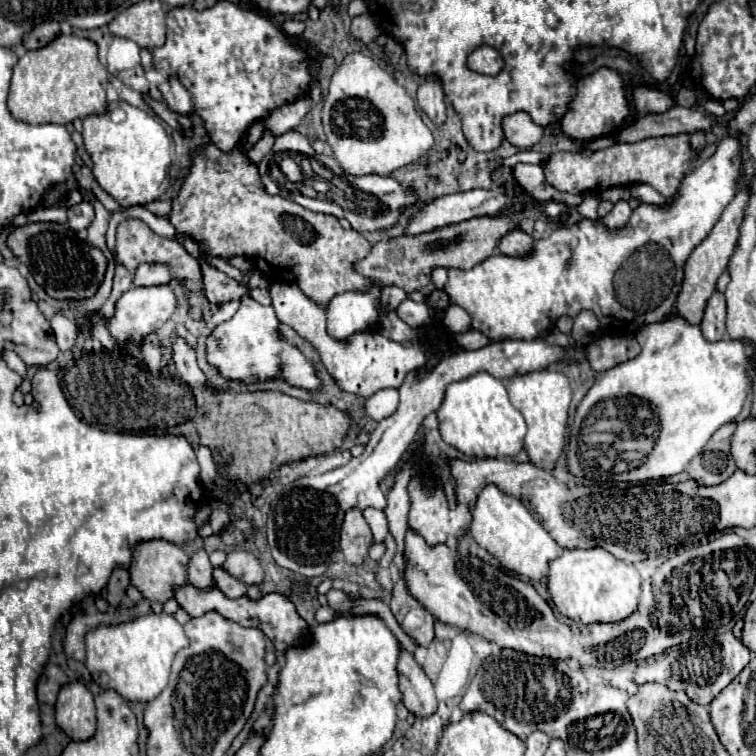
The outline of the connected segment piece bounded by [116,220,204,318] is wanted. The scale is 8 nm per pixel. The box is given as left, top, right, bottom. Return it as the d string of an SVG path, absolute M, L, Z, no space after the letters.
M126 220L118 226L116 232L116 258L118 262L122 262L130 272L138 268L138 264L144 262L164 262L170 266L172 276L180 278L186 282L188 288L188 302L192 306L192 316L200 318L202 316L202 304L204 304L204 296L202 296L202 274L200 274L200 264L176 242L164 236L158 236L156 232L152 232L148 228L148 224L144 224L142 220Z

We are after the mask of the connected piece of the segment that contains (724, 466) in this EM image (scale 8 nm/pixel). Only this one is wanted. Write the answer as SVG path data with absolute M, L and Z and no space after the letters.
M728 422L720 430L716 430L700 454L700 470L688 472L690 478L696 480L700 486L722 484L736 472L736 462L732 460L730 452L734 430L736 422Z

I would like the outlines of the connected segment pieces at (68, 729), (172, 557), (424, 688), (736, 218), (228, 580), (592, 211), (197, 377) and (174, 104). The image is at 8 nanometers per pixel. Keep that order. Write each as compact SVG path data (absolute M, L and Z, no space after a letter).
M80 682L60 688L56 702L56 724L72 740L88 740L96 730L96 708L90 690Z
M148 540L148 542L140 542L132 548L132 562L130 562L130 584L134 584L140 594L148 600L156 600L156 602L166 602L172 596L172 588L176 584L186 584L188 576L186 576L186 564L188 564L188 554L166 540Z
M404 650L398 660L398 674L400 674L400 690L404 694L402 702L408 708L408 712L414 714L416 718L432 716L438 708L432 682L424 674L424 670L416 664L414 656Z
M742 184L740 192L726 206L726 210L722 212L720 220L712 228L712 232L694 248L694 252L690 254L690 258L686 262L684 282L682 282L682 288L680 288L680 296L676 300L676 312L682 314L690 324L700 324L704 308L706 308L706 300L716 290L716 280L724 272L724 268L728 266L728 256L732 256L732 248L736 248L736 236L740 236L740 224L744 220L744 208L748 206L750 194L752 194L750 186Z
M214 568L214 584L228 596L228 598L240 598L246 594L248 586L240 584L240 580L232 580L232 576L228 576L228 572L224 572L224 568Z
M584 194L584 200L582 200L582 204L578 206L578 212L580 212L580 216L582 218L588 218L588 220L600 220L600 216L598 216L598 212L596 212L596 206L598 206L598 202L596 202L596 198L594 198L594 194Z
M176 330L170 332L170 346L174 352L174 364L182 374L182 378L190 386L206 386L206 378L202 376L202 370L196 366L194 348Z
M168 78L168 82L160 84L158 86L160 92L162 92L162 98L166 102L166 106L176 112L176 114L182 114L182 116L188 116L194 108L192 104L192 98L188 94L188 90L176 80L176 78Z

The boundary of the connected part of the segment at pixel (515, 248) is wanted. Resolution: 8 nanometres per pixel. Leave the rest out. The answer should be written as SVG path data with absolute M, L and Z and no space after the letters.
M514 230L510 234L506 234L500 244L498 244L500 252L506 256L514 256L514 258L522 258L528 256L534 248L534 240L530 234L526 234L524 230Z

